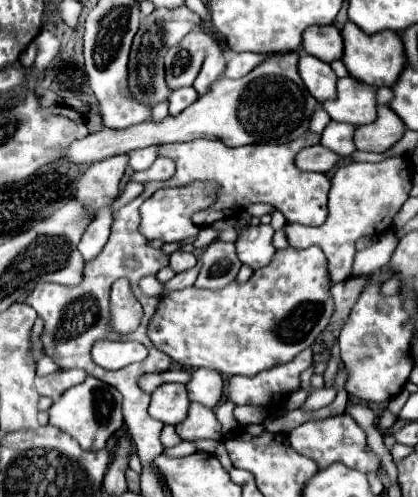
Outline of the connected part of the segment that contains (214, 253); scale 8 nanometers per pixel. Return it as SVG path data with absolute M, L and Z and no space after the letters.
M213 241L203 253L201 253L203 267L199 271L199 277L195 281L197 287L207 289L221 289L227 283L231 283L237 277L237 271L241 267L241 261L237 259L233 243L225 241Z

